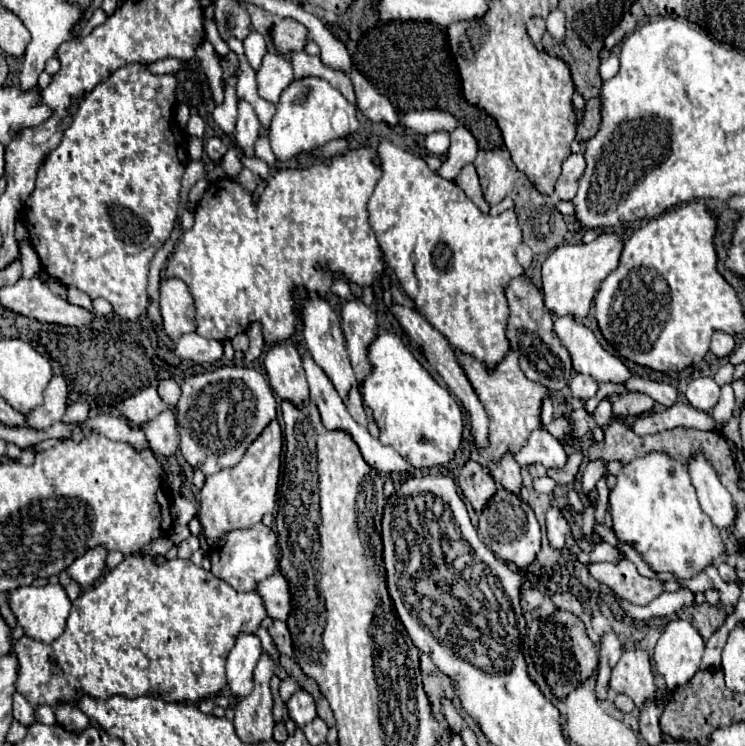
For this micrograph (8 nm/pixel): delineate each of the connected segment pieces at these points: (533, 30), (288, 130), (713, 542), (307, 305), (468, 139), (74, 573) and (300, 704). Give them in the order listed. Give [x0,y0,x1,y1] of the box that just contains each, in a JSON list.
[[528,18,546,50],[269,78,356,162],[608,452,724,582],[302,296,356,398],[436,126,478,180],[68,546,106,588],[288,690,316,728]]

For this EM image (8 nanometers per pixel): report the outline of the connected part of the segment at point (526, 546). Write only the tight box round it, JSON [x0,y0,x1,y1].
[478,488,540,568]

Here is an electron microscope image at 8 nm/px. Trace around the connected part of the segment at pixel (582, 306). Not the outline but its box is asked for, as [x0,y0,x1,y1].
[542,232,624,316]

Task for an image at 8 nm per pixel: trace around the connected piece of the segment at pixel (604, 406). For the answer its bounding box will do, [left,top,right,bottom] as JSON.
[594,400,614,428]

